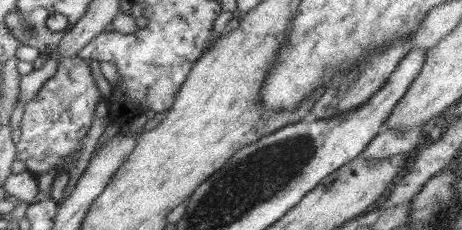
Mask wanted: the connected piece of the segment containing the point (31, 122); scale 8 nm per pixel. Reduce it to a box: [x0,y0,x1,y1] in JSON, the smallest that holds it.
[16,54,106,176]

